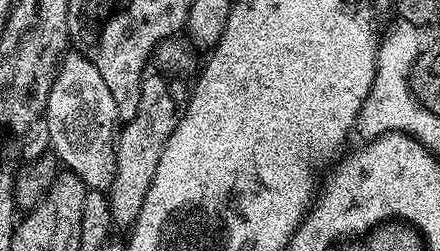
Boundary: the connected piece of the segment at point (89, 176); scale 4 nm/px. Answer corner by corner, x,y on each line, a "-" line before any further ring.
72,50
60,61
54,82
50,86
48,104
42,123
49,128
51,155
67,171
82,178
90,190
106,190
114,182
116,169
116,137
118,121
114,97
110,94
98,66
79,52

